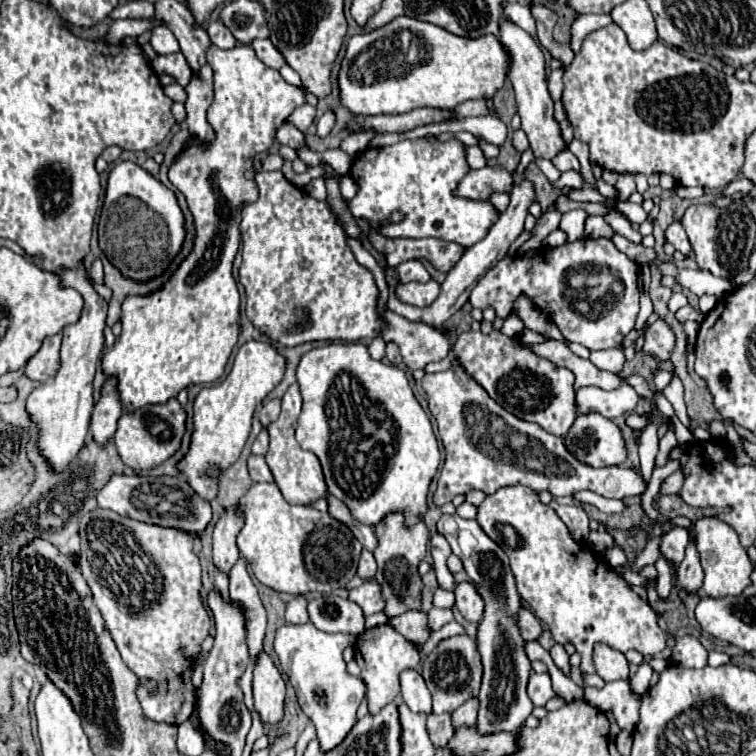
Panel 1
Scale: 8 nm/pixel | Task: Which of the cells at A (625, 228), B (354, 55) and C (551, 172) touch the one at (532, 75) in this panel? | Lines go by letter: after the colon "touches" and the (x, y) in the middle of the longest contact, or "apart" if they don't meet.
A: apart
B: touches (506, 53)
C: touches (544, 158)

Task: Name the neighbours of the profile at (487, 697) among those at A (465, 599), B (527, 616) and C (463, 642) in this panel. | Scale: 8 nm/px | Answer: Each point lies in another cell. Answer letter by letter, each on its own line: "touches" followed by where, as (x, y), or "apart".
A: touches (482, 601)
B: touches (517, 625)
C: touches (481, 664)

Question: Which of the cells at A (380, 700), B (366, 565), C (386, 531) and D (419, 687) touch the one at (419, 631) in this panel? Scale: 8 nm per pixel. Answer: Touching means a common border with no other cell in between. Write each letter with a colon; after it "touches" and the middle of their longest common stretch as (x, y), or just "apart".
A: touches (402, 634)
B: apart
C: touches (405, 611)
D: apart

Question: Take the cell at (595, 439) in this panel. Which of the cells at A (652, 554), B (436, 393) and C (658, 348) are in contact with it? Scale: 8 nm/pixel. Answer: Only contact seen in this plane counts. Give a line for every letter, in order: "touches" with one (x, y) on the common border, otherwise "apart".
A: apart
B: touches (583, 461)
C: apart

